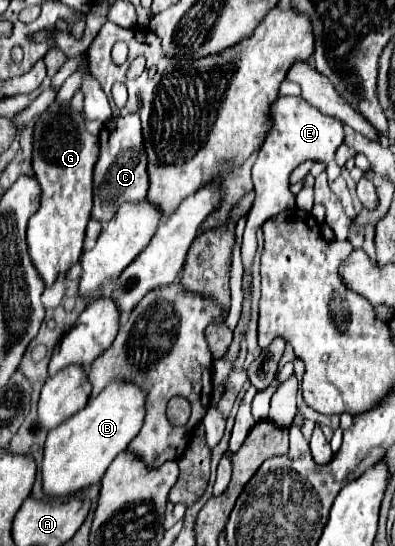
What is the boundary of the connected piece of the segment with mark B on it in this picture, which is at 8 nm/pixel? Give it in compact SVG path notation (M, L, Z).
M109 382L103 392L99 392L95 398L87 402L83 410L79 410L75 416L71 416L67 422L63 422L59 428L49 430L47 442L45 442L45 456L43 456L43 490L51 496L67 496L77 490L83 490L95 482L99 482L109 468L109 464L115 460L117 454L125 452L129 442L139 434L145 418L145 394L139 390L139 386L131 382Z

